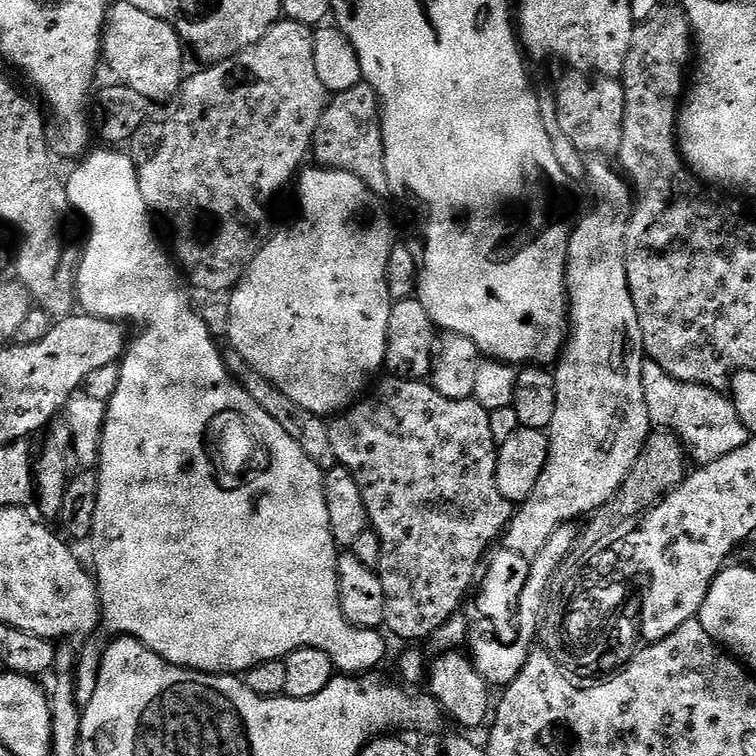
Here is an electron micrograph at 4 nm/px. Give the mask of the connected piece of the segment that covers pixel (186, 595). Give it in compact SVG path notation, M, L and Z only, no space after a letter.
M108 150L112 152L95 152L89 151L87 155L79 161L80 164L72 173L69 174L68 180L66 176L66 191L68 193L68 203L71 211L81 212L84 220L88 224L92 224L92 229L88 232L88 241L84 244L84 253L80 256L80 265L76 268L76 276L74 275L74 296L85 313L89 316L100 316L104 320L114 320L117 322L127 322L129 325L137 324L138 327L144 328L144 332L140 332L136 337L131 337L130 343L127 345L126 351L119 361L120 377L118 378L117 390L108 401L106 401L106 411L104 413L104 429L102 430L102 438L100 439L100 458L98 461L98 475L100 477L100 485L98 486L98 510L94 510L94 526L90 537L90 545L92 544L92 560L96 563L94 567L94 579L96 589L100 591L100 614L102 619L99 626L92 632L91 636L85 639L85 644L79 649L76 661L75 678L75 700L78 701L83 708L88 705L97 689L98 674L101 670L101 660L104 652L119 635L132 636L136 640L141 640L146 647L154 654L158 654L166 662L170 662L179 668L190 668L194 672L210 672L213 674L243 674L249 668L258 666L262 660L283 660L285 656L290 655L294 650L299 648L313 648L314 650L326 650L326 654L330 654L330 658L336 663L337 669L344 674L368 674L376 668L384 660L384 655L388 652L388 644L384 641L385 633L374 628L359 628L354 626L342 614L342 606L340 605L340 595L338 594L338 570L336 569L336 557L338 555L338 545L334 534L330 530L330 513L326 510L326 494L324 493L324 473L325 469L317 466L313 460L306 454L306 450L302 450L302 446L298 446L298 442L294 442L294 438L290 438L290 434L286 434L286 430L282 430L282 426L278 426L278 422L274 422L274 418L270 418L270 414L266 414L266 410L262 410L262 406L258 406L258 402L254 402L254 398L250 398L250 394L246 394L246 390L242 390L239 384L233 380L230 373L224 365L224 358L221 349L216 349L217 341L214 339L212 332L206 326L203 315L199 311L192 309L192 304L188 301L188 296L184 293L186 289L185 281L182 279L181 273L174 267L174 260L166 251L165 245L152 237L152 224L150 213L146 202L140 194L140 187L137 184L137 161L132 161L126 153L120 152L124 150Z

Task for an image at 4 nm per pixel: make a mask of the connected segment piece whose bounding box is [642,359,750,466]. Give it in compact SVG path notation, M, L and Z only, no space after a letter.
M645 359L642 366L642 394L646 394L646 410L650 414L653 425L665 432L673 432L693 465L709 464L718 458L726 458L726 454L734 454L750 438L742 418L738 418L738 410L731 399L723 391L698 386L690 382L678 382L678 378L670 378L658 362Z

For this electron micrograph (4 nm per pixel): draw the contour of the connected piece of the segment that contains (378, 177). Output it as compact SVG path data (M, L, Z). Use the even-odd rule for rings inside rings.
M367 82L335 93L324 108L318 130L312 139L311 155L325 168L337 168L354 174L373 194L389 191L384 173L384 135L380 129L380 101Z

